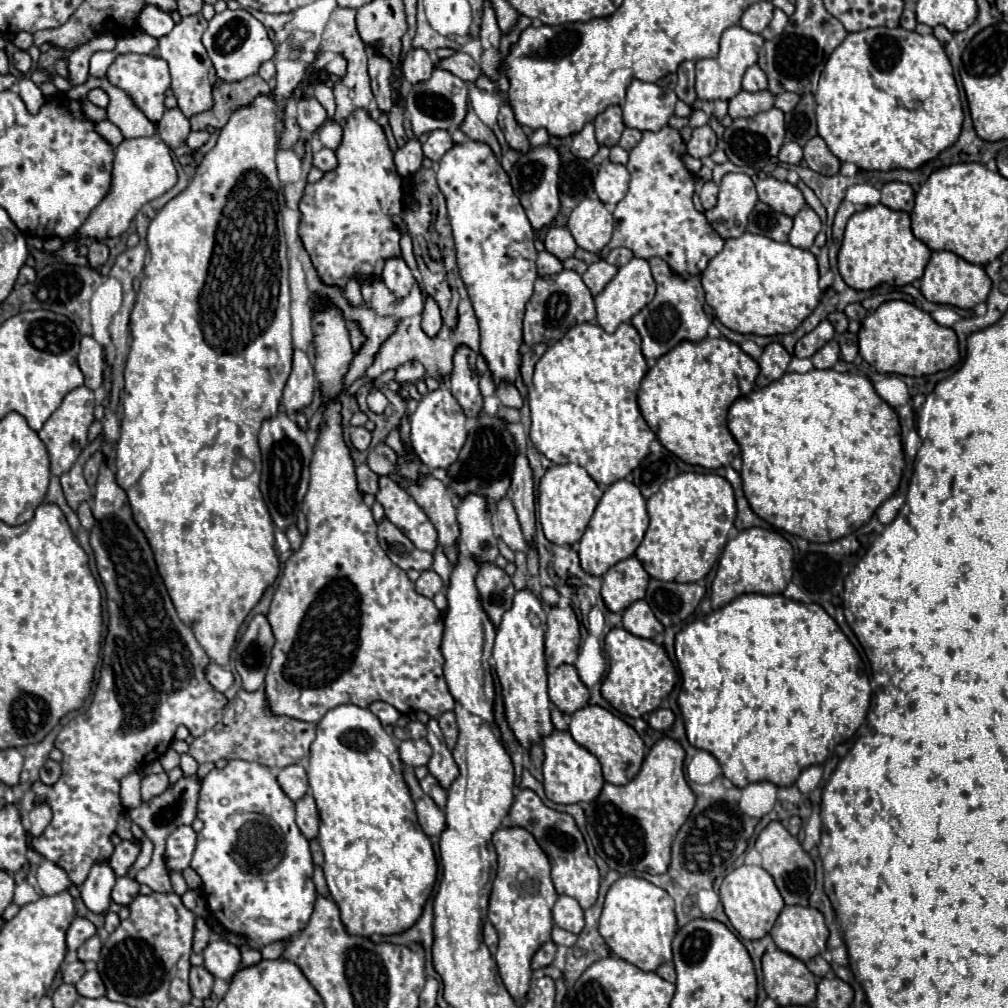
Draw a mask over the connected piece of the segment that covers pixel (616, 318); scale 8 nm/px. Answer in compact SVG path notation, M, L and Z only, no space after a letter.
M632 258L626 266L618 270L618 274L608 282L608 286L594 298L598 324L608 332L616 332L622 322L630 322L636 312L640 312L656 294L656 282L650 274L650 266L642 258Z

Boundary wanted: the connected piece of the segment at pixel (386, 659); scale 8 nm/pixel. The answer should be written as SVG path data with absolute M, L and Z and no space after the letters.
M326 310L314 316L312 330L316 344L314 370L322 384L326 410L324 424L314 444L314 458L310 464L312 478L304 498L304 504L308 506L308 532L302 548L288 558L268 612L268 622L276 642L272 648L272 662L266 672L266 704L274 716L288 716L310 724L318 724L328 710L340 704L366 708L376 700L394 706L402 714L422 710L428 716L438 718L442 712L454 710L452 694L448 694L448 684L444 682L442 672L442 612L430 598L420 596L406 572L390 562L384 550L380 550L376 522L370 508L364 504L362 494L358 492L350 450L342 440L340 404L334 402L342 390L342 378L352 360L346 324L336 310Z

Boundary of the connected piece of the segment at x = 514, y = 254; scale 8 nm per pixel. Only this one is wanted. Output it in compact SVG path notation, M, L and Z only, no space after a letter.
M472 140L454 144L438 162L436 178L448 202L460 276L480 322L480 354L496 386L514 384L520 370L524 310L538 278L534 230L490 146Z

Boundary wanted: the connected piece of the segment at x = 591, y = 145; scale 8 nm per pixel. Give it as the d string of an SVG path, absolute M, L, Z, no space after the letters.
M586 124L582 128L582 132L574 134L572 136L572 146L570 146L570 152L576 156L576 158L582 158L582 160L590 160L596 152L598 152L598 142L594 138L594 126L592 124Z

